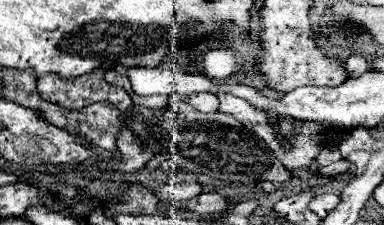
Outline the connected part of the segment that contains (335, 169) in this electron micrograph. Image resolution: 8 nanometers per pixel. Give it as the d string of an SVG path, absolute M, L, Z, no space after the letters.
M343 159L329 166L320 167L320 169L318 169L318 174L327 177L335 177L343 174L345 171L348 171L348 169L350 169L350 163Z

